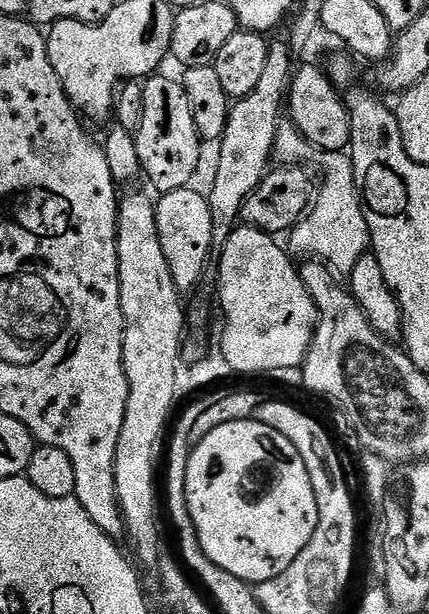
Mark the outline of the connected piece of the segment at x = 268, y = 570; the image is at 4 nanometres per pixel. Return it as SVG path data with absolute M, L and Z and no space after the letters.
M254 417L219 425L191 448L185 497L205 557L249 585L258 585L277 577L277 573L285 573L317 531L317 497L313 497L313 481L309 481L309 469L305 469L301 453L293 449L289 437L281 437L277 429L259 423Z

